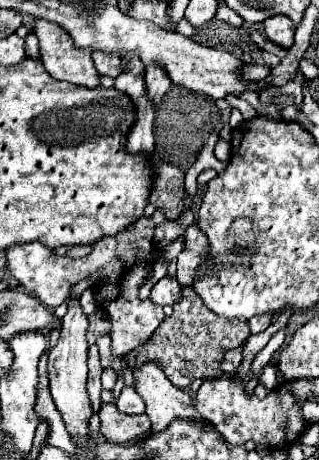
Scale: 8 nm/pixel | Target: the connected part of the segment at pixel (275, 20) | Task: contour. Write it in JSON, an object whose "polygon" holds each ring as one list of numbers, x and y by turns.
{"polygon":[[271,16,263,22,265,36,281,46,281,48,291,48,293,44,293,34,295,34,295,24,287,16]]}

